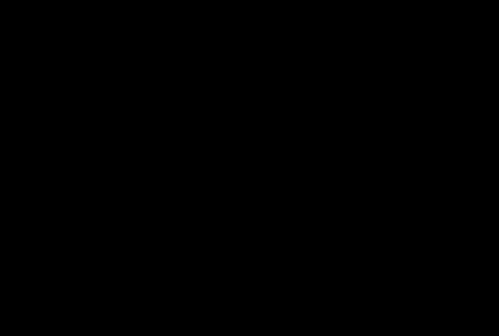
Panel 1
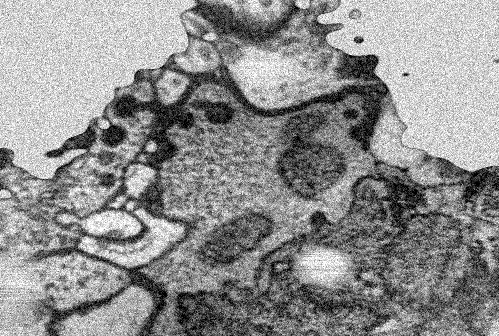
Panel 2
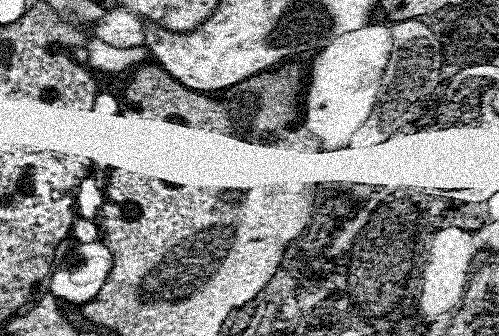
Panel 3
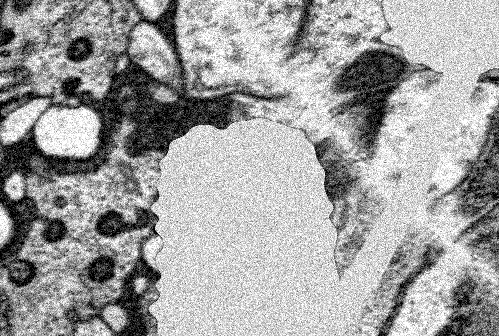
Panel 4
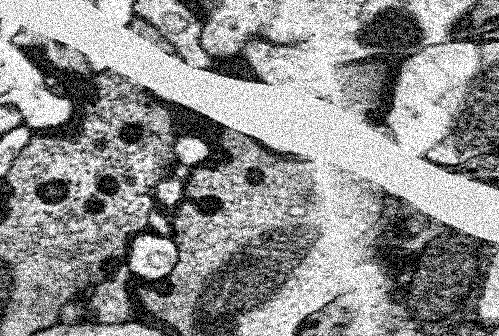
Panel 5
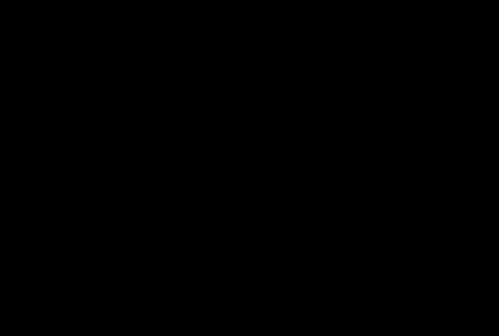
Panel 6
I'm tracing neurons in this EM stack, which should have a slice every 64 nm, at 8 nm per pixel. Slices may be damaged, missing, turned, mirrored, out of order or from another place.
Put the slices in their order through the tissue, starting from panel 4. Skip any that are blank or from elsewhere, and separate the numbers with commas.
4, 5, 3, 2

